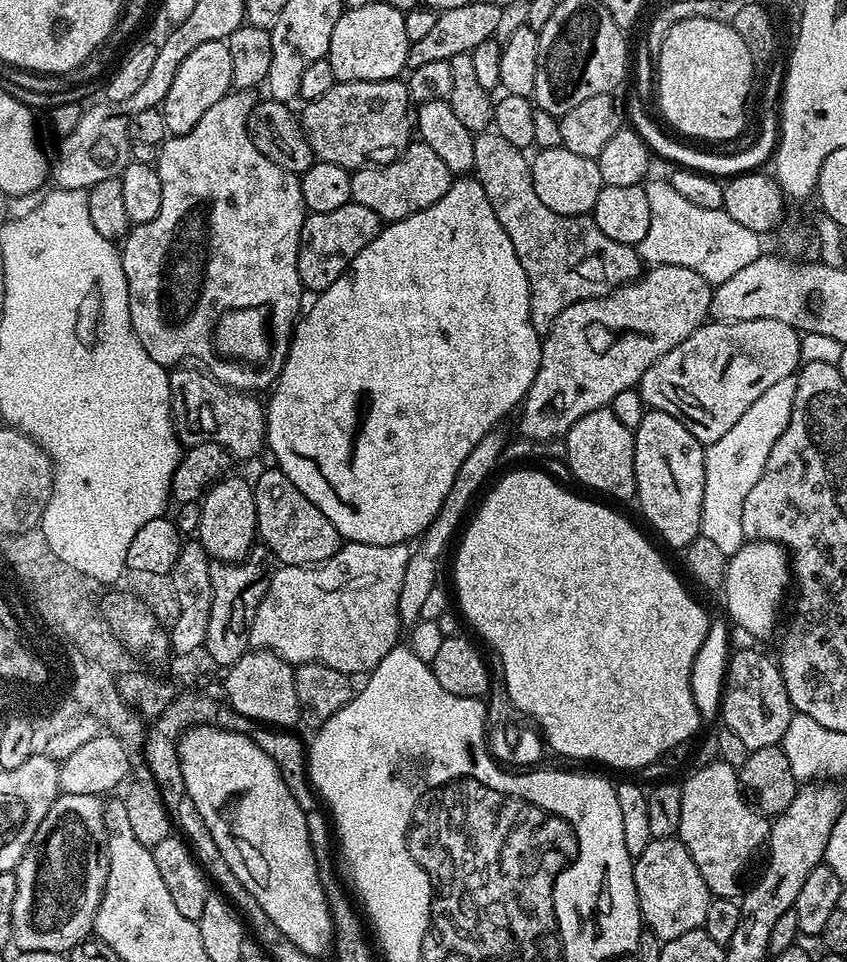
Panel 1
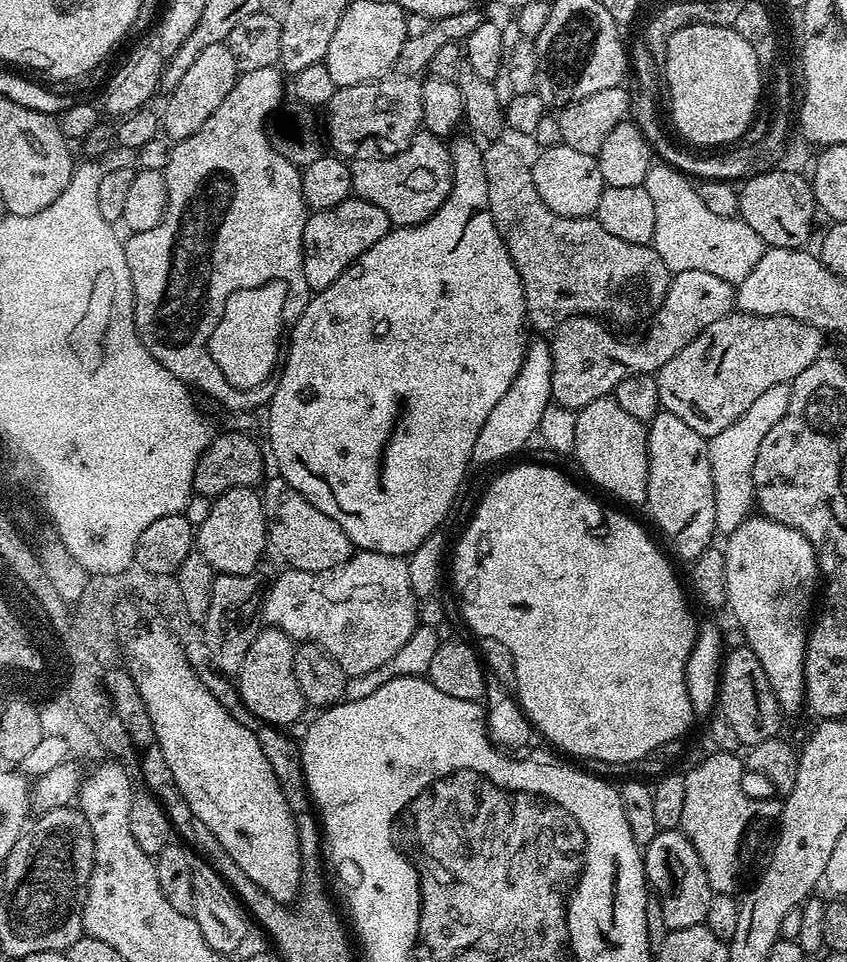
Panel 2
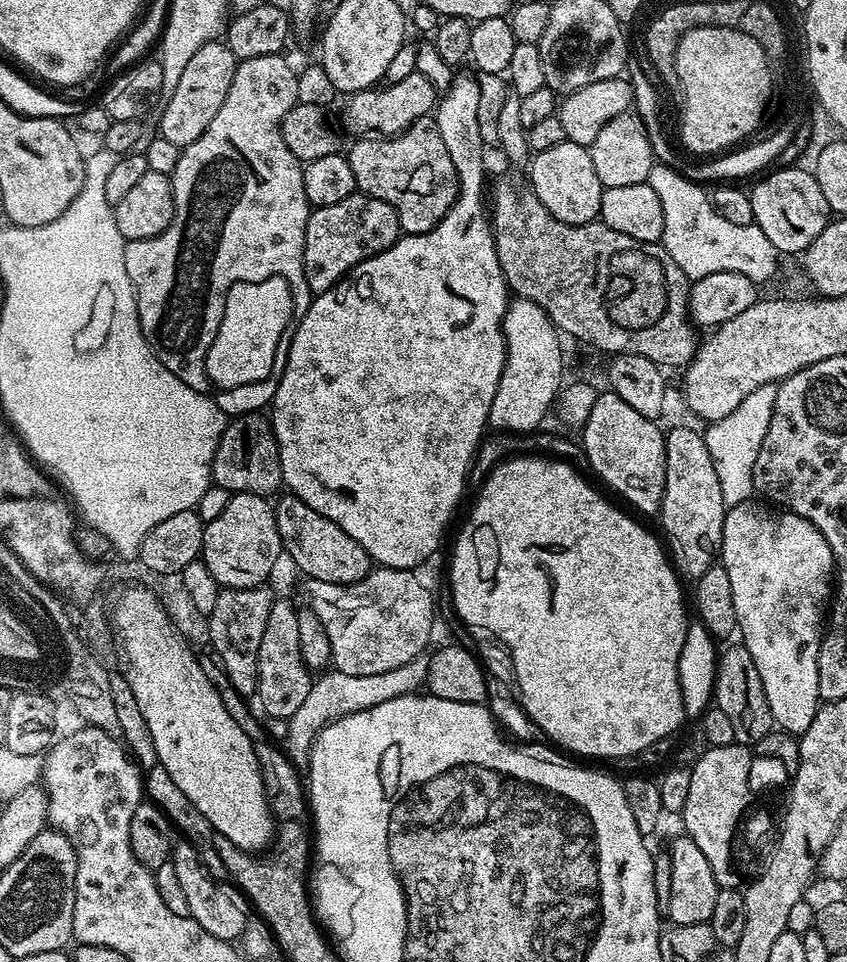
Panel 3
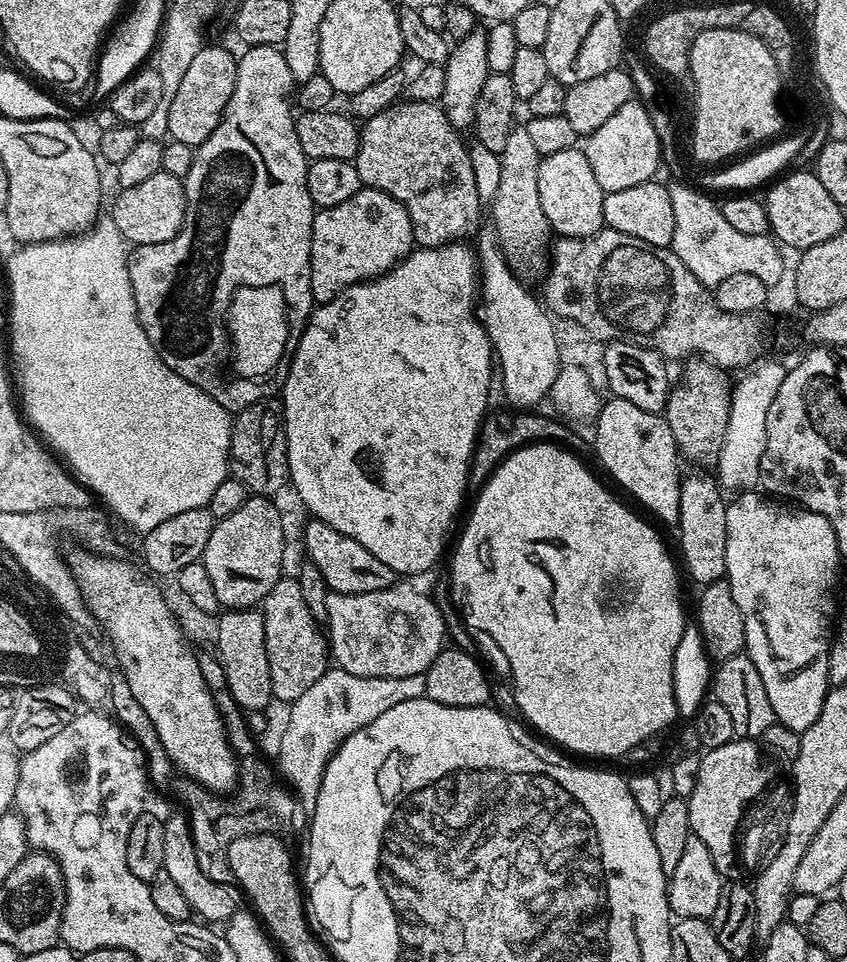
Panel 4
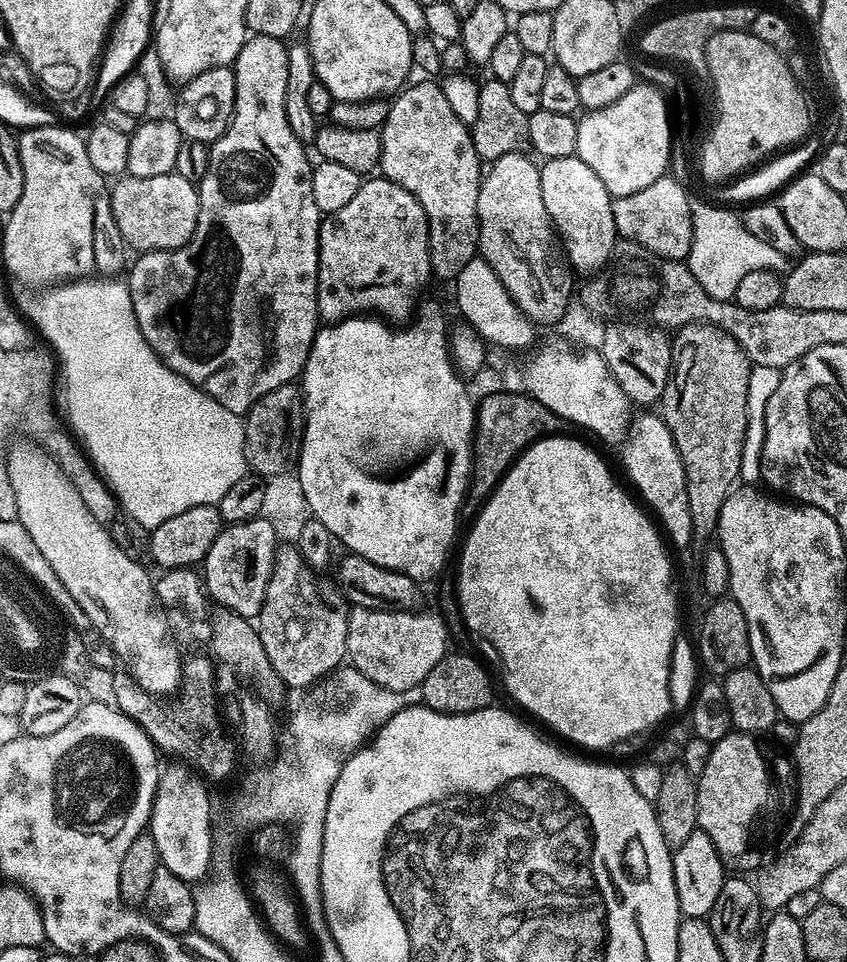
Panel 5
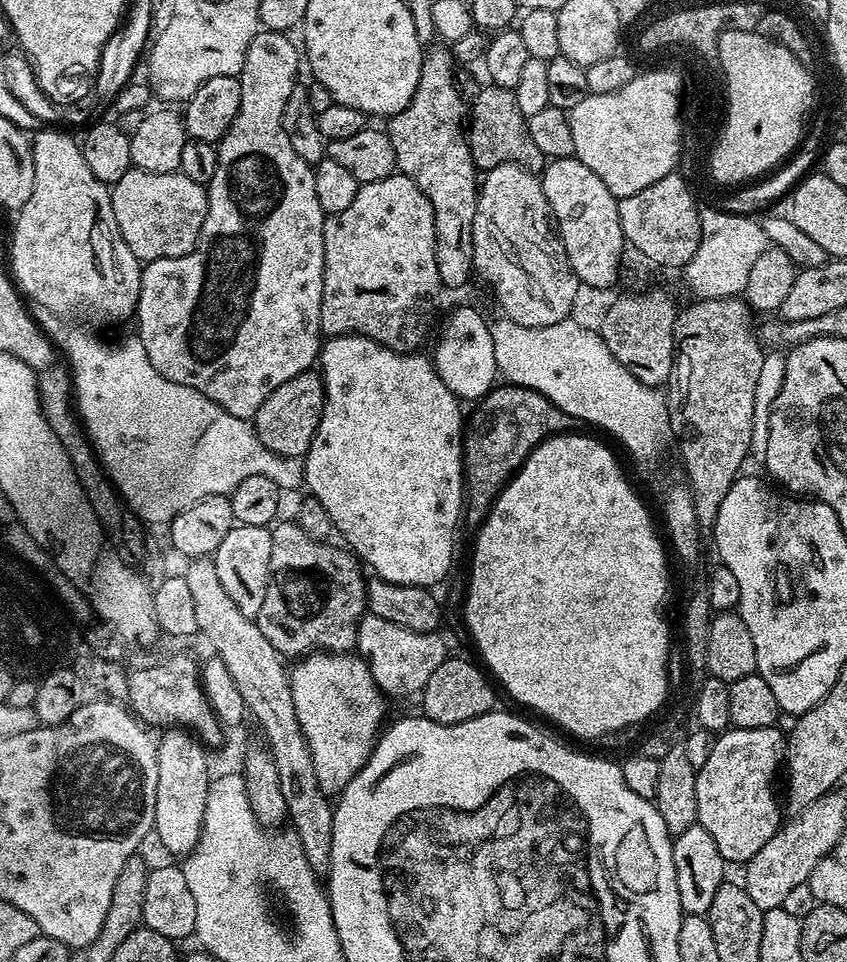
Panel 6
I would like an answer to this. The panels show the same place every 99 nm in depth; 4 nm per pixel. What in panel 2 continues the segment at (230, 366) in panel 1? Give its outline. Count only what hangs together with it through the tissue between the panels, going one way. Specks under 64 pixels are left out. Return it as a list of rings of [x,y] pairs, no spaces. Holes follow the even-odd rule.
[[[279,67],[240,72],[236,77],[234,86],[230,90],[230,94],[226,94],[226,98],[220,103],[218,110],[214,110],[214,114],[210,114],[210,118],[206,118],[202,130],[198,130],[198,134],[194,134],[190,138],[177,140],[171,145],[170,162],[163,171],[166,178],[166,190],[168,191],[168,209],[162,218],[162,222],[158,222],[158,226],[154,226],[154,230],[133,232],[123,241],[126,263],[130,268],[130,278],[133,280],[133,314],[135,316],[137,334],[140,335],[140,340],[146,346],[146,350],[150,350],[150,354],[154,354],[154,358],[158,358],[158,362],[162,362],[162,366],[166,366],[166,370],[170,370],[170,374],[174,374],[193,389],[201,388],[210,399],[217,400],[222,407],[233,408],[236,412],[244,412],[247,408],[263,409],[268,401],[271,400],[274,390],[278,386],[278,378],[284,369],[288,344],[278,344],[278,340],[276,340],[276,352],[274,352],[272,366],[270,366],[270,370],[264,374],[264,378],[260,382],[256,382],[252,386],[238,386],[238,384],[234,384],[228,378],[228,374],[224,372],[224,368],[220,364],[220,356],[224,358],[224,350],[220,352],[220,332],[230,332],[232,330],[232,352],[230,352],[230,356],[234,358],[236,356],[236,348],[234,348],[236,346],[236,326],[238,324],[240,326],[246,324],[246,294],[248,292],[252,292],[250,300],[254,300],[254,292],[256,292],[256,300],[260,300],[258,292],[264,290],[264,288],[270,288],[268,300],[272,300],[272,288],[280,288],[282,290],[282,300],[298,300],[303,308],[308,305],[310,299],[310,294],[284,294],[284,292],[310,292],[306,282],[306,274],[304,273],[306,205],[302,194],[302,182],[300,181],[301,169],[288,161],[279,152],[277,145],[273,141],[272,144],[268,141],[268,132],[264,129],[264,119],[279,106],[284,92],[286,96],[286,76]]]

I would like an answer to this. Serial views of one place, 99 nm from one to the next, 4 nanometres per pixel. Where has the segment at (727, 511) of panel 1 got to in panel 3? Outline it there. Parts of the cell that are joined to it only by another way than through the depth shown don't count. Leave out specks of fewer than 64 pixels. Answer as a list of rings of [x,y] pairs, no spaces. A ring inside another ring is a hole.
[[[777,385],[758,386],[754,394],[746,394],[742,398],[738,410],[726,414],[726,418],[713,420],[703,429],[706,450],[710,450],[710,458],[714,461],[714,471],[718,473],[718,482],[722,485],[722,498],[728,508],[738,506],[754,496],[754,462],[758,462],[758,450],[762,450],[762,442],[766,438],[766,430],[770,430],[770,418],[774,414]]]

